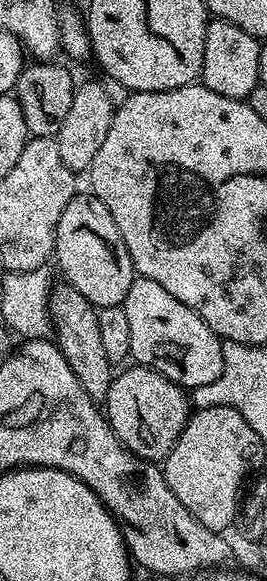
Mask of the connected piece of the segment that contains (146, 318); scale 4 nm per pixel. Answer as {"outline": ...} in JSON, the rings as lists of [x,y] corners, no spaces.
{"outline":[[[136,277],[122,304],[125,317],[129,319],[130,357],[140,366],[164,374],[184,388],[213,384],[221,376],[223,347],[220,335],[212,332],[177,296],[169,296],[157,280]]]}

